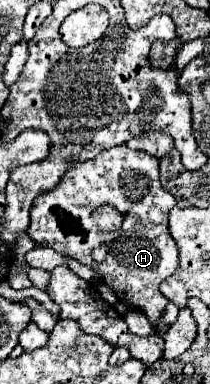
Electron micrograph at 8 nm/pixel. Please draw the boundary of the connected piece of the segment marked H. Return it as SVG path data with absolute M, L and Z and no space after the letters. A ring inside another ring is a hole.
M116 145L102 151L90 161L70 163L56 187L46 193L40 193L34 199L28 235L36 245L52 247L54 251L68 255L80 261L82 265L94 269L98 273L98 279L116 293L120 303L142 311L148 317L150 325L156 327L164 317L168 305L168 299L160 293L158 287L178 269L178 247L168 231L168 213L174 205L174 197L160 187L158 159L144 151L130 149L126 145ZM98 245L108 247L108 257L104 263L96 263L90 257L92 249Z

